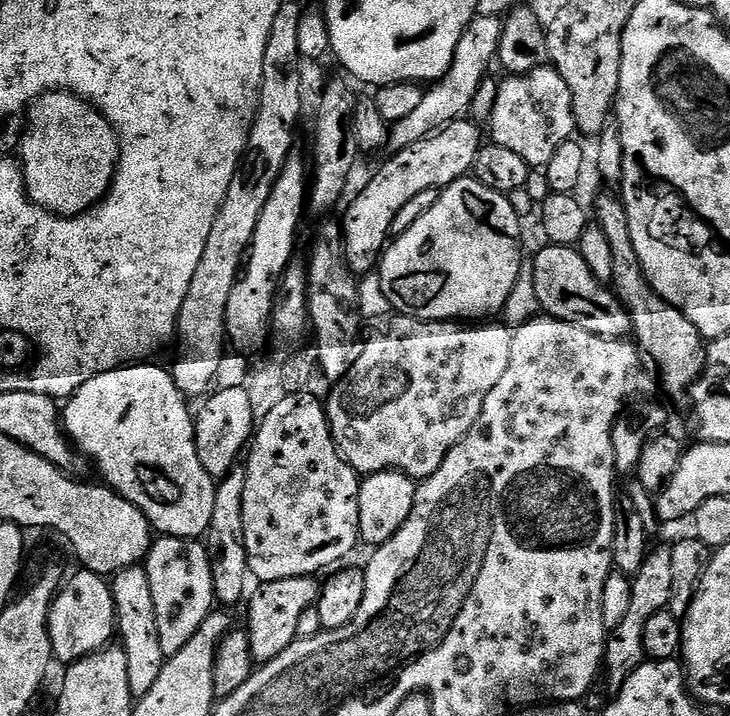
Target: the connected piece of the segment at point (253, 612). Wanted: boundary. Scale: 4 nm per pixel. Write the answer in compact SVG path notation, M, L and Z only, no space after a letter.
M299 576L298 578L282 578L274 582L263 582L260 589L247 601L248 625L246 631L250 638L250 650L252 659L256 662L267 662L278 658L286 646L290 646L296 639L298 621L302 614L306 614L308 608L313 607L316 599L320 597L322 587L319 579L311 576Z

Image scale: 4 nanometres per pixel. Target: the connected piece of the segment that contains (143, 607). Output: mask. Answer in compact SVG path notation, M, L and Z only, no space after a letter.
M140 564L121 568L111 577L112 597L116 607L116 630L126 654L126 678L130 678L130 690L133 697L150 694L166 657L162 654L162 645L158 638L158 618L154 618L154 594L150 594L150 578Z

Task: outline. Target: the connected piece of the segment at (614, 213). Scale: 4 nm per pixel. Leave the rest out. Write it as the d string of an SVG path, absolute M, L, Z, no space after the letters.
M604 190L604 193L597 198L594 224L602 230L602 234L606 234L610 242L610 254L614 254L614 270L610 284L617 298L624 303L624 309L630 314L635 343L651 363L652 360L656 363L656 368L660 371L658 384L661 384L674 399L680 400L683 396L685 399L690 382L697 379L702 372L700 362L702 364L706 358L704 337L700 335L694 322L690 322L690 318L682 314L680 308L670 306L670 302L663 300L652 289L652 283L649 282L638 254L634 250L628 215L624 209L624 201L619 195Z

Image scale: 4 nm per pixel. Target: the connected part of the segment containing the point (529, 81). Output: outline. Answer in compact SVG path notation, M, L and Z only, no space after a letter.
M551 66L530 70L530 74L508 76L499 81L490 121L491 143L506 146L528 163L529 169L543 170L562 142L573 139L576 132L570 86L562 82L562 74Z

